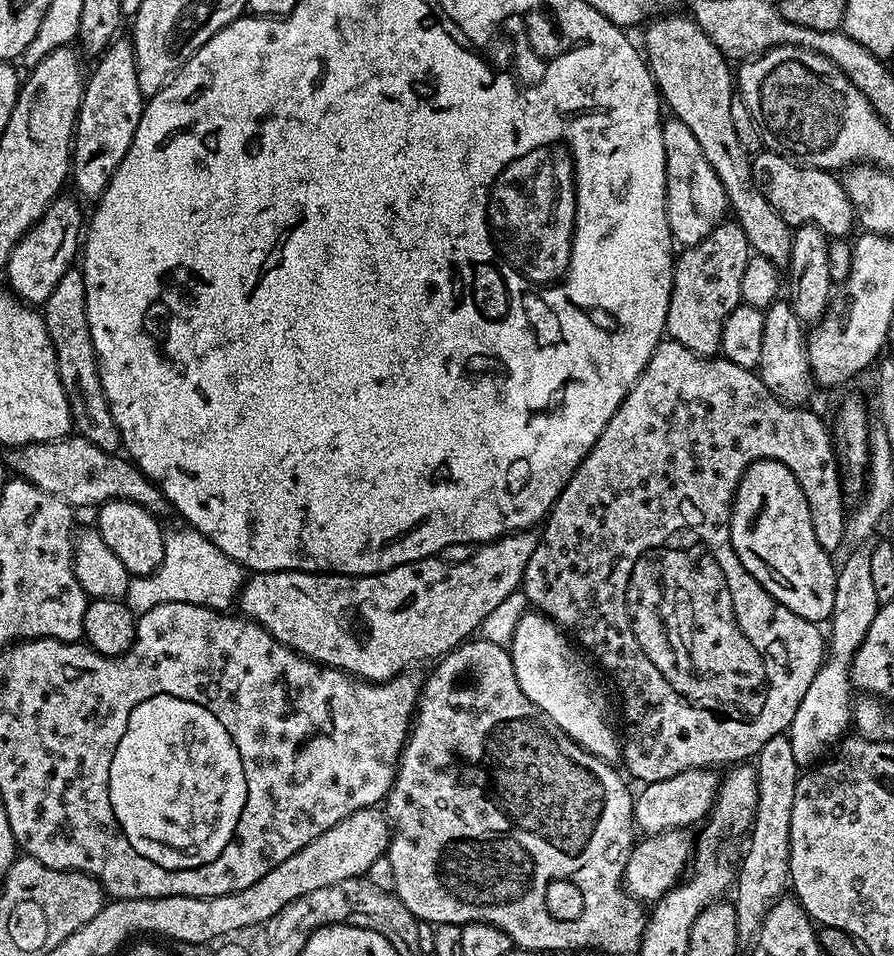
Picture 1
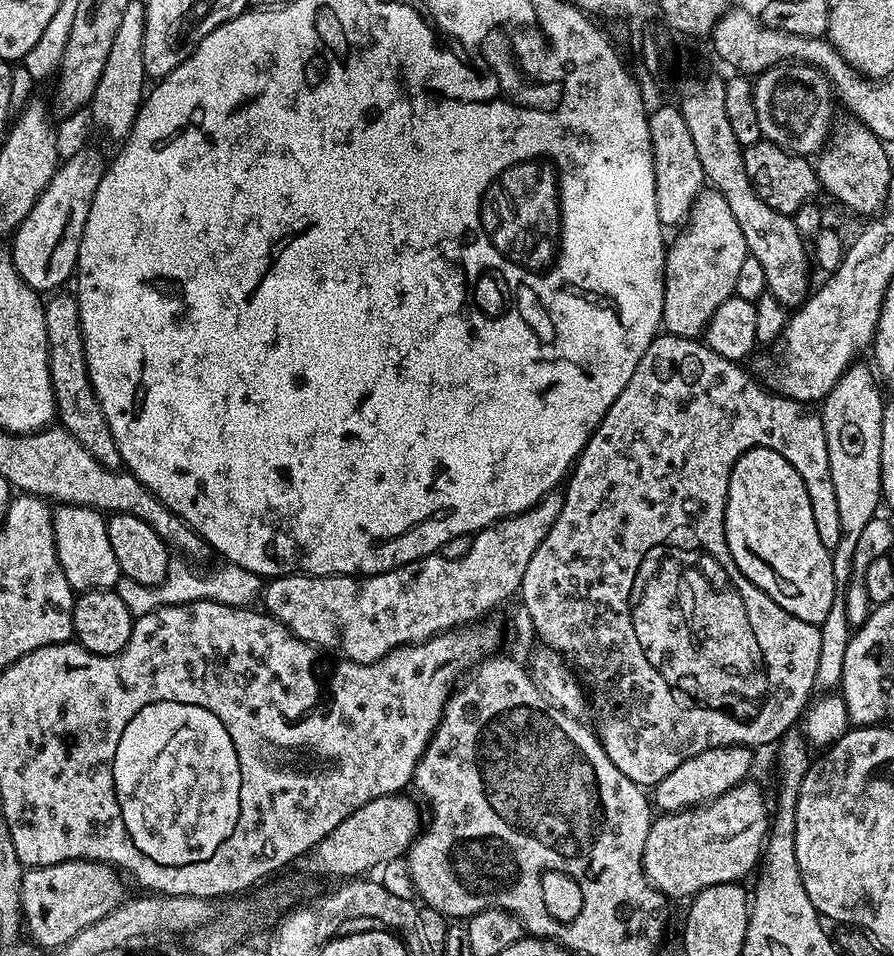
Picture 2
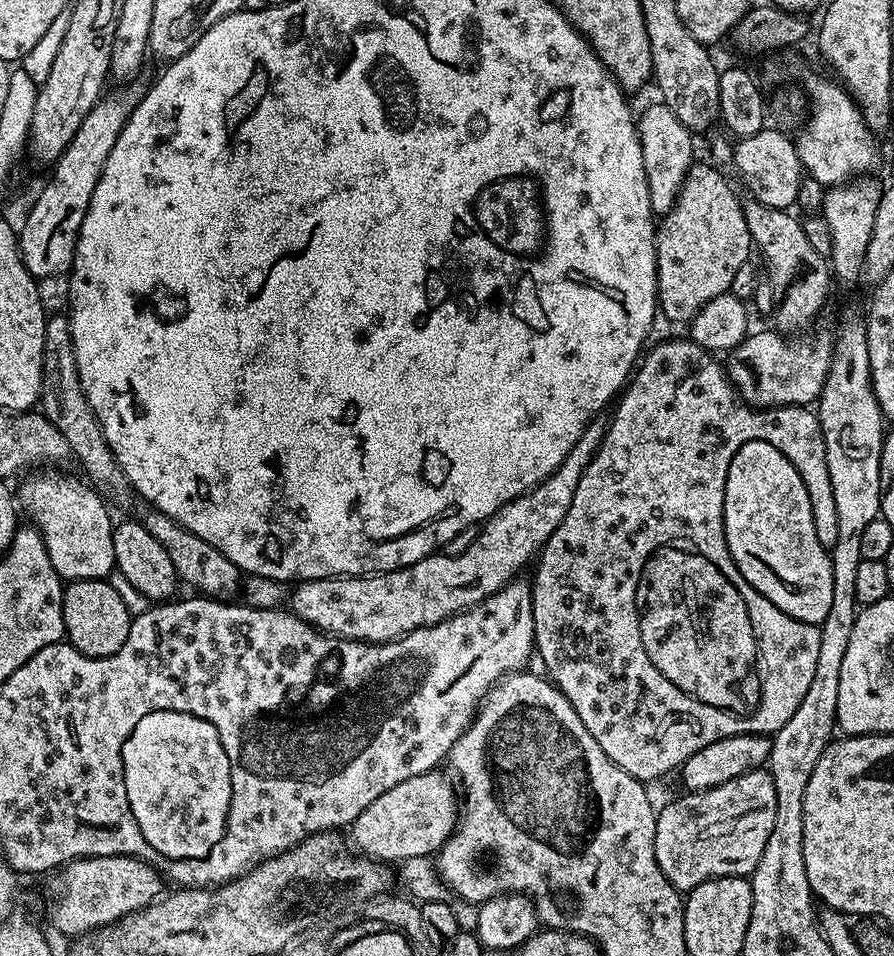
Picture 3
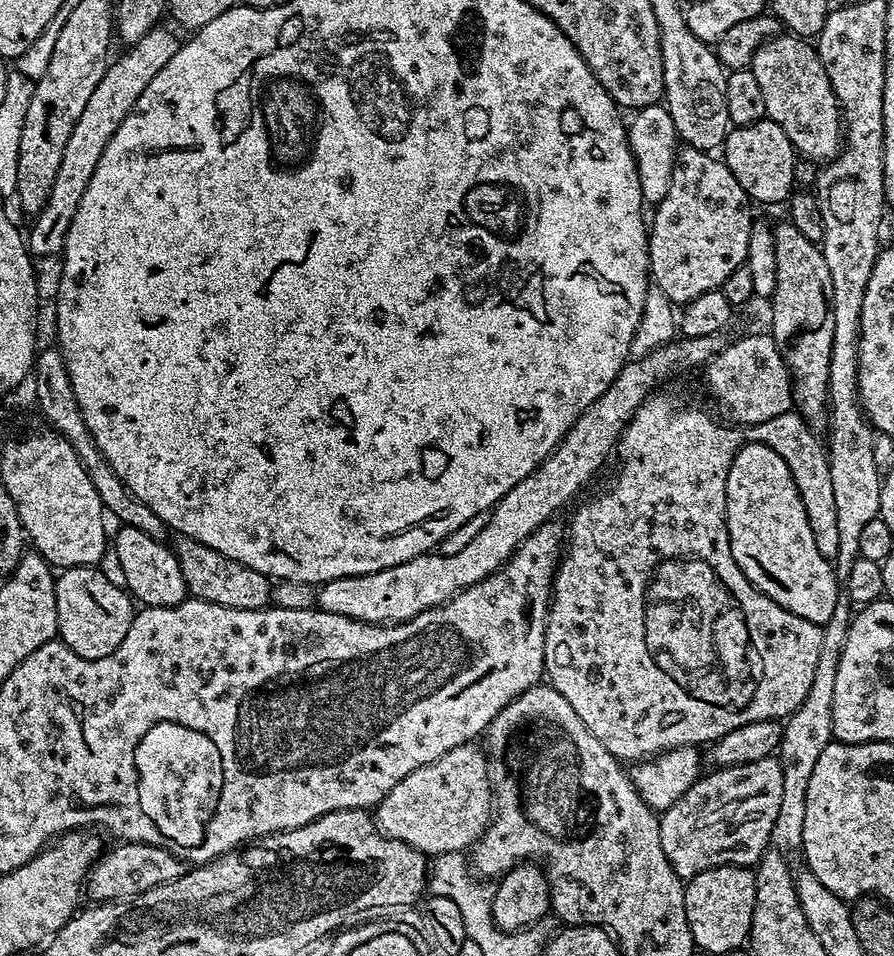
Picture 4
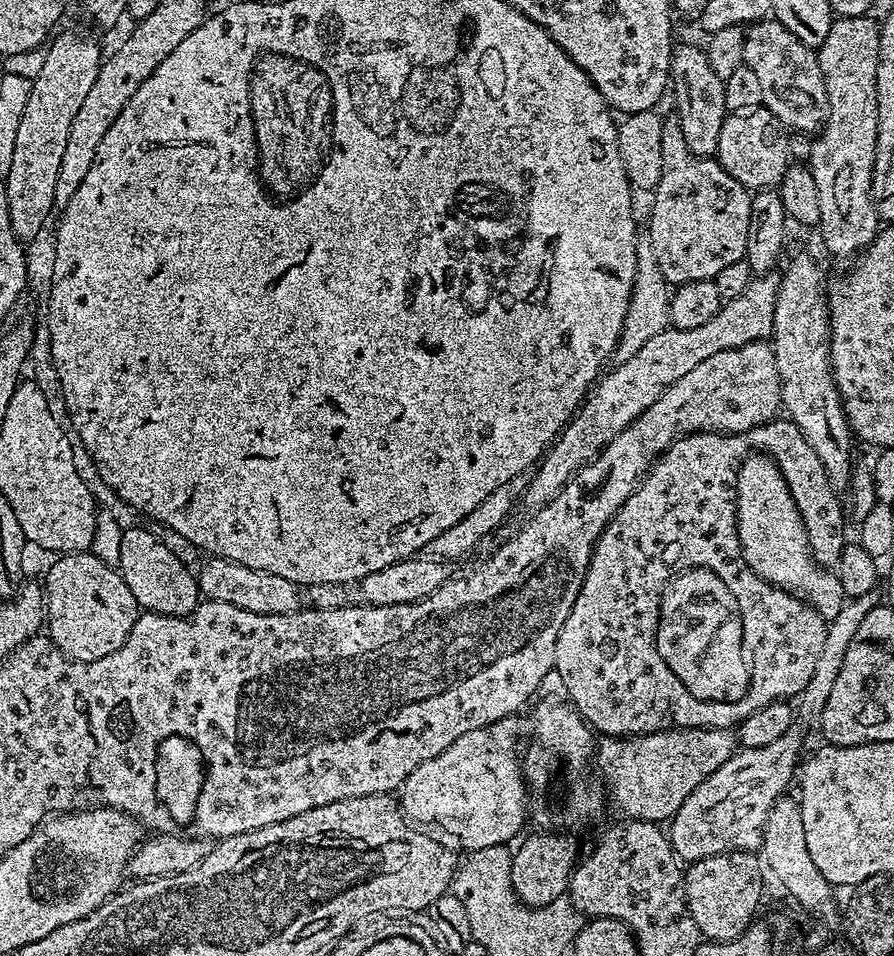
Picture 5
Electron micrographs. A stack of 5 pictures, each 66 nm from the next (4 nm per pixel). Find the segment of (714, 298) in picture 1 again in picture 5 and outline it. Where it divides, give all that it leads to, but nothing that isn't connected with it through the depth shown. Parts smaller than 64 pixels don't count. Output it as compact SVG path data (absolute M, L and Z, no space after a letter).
M683 146L671 149L670 160L676 165L665 166L662 178L656 191L651 193L652 217L648 220L646 238L654 250L654 258L658 262L658 270L667 278L669 285L679 286L698 282L699 280L714 280L726 266L744 259L746 250L746 234L750 231L750 202L753 193L742 186L721 166L715 158L696 156Z

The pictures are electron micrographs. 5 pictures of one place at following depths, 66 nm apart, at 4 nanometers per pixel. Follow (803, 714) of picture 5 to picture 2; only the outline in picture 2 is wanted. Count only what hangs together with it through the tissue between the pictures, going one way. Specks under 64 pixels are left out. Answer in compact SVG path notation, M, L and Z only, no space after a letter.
M743 782L735 785L732 789L726 790L726 794L722 794L718 798L714 798L708 804L700 804L697 808L683 808L680 812L666 812L657 815L653 819L650 826L650 834L646 834L646 846L642 854L642 862L644 863L644 876L651 884L658 889L663 896L671 898L673 901L696 896L706 886L718 886L719 884L734 884L743 881L744 875L751 870L752 867L759 865L762 860L762 853L765 849L766 839L770 829L770 804L764 801L764 792L756 784L751 782Z

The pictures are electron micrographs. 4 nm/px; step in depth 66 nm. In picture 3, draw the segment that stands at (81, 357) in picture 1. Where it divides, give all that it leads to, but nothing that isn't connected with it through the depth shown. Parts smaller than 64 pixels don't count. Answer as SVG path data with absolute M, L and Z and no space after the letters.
M49 315L46 319L46 334L42 346L42 386L38 401L39 411L55 428L62 430L62 438L66 438L69 453L84 466L87 479L96 490L102 493L109 505L117 504L120 508L128 508L132 504L132 484L122 474L122 466L114 458L114 450L110 450L110 442L106 442L106 434L102 434L102 426L90 410L90 402L86 402L86 394L82 390L82 378L78 378L78 362L74 362L74 342L70 334L70 322L67 315Z

